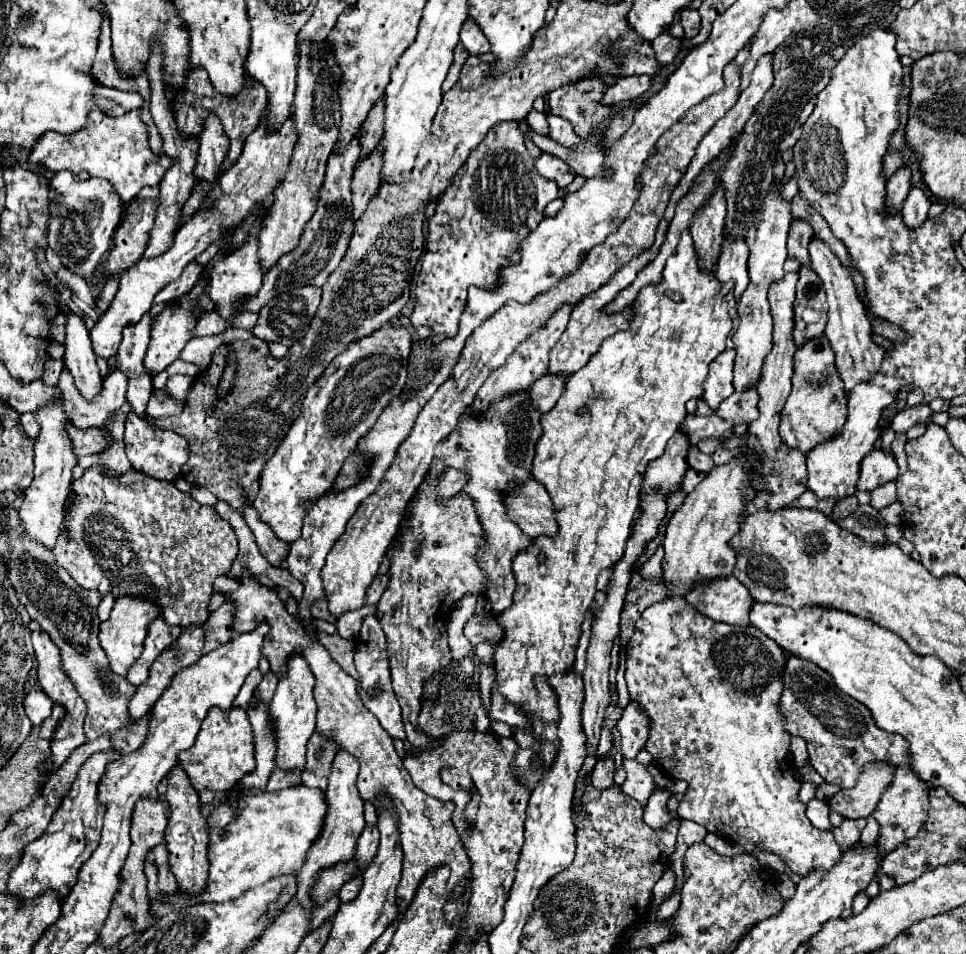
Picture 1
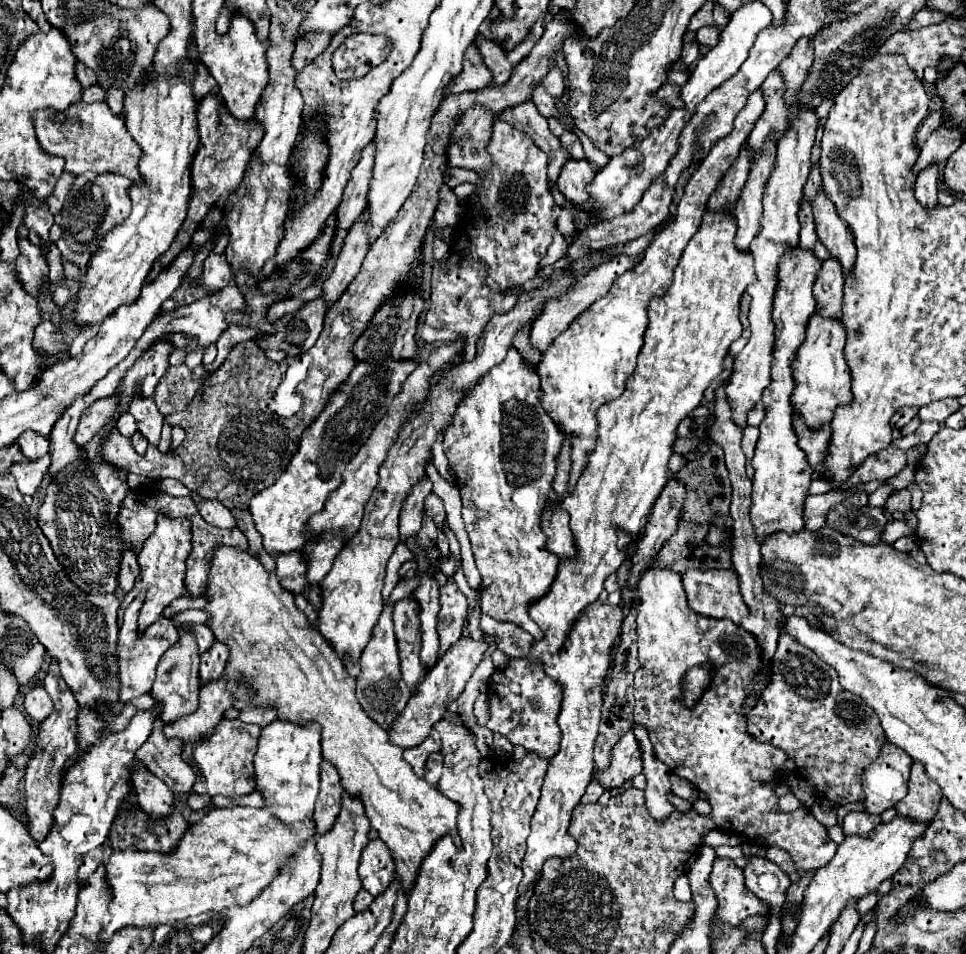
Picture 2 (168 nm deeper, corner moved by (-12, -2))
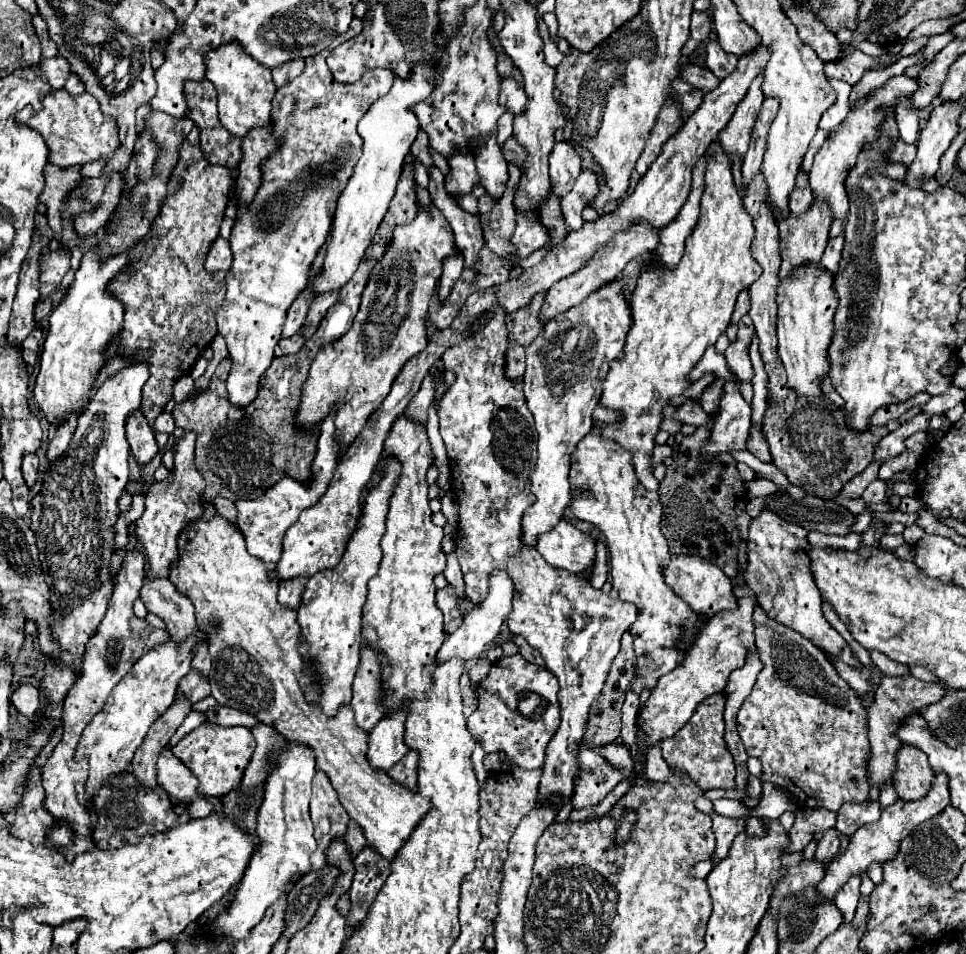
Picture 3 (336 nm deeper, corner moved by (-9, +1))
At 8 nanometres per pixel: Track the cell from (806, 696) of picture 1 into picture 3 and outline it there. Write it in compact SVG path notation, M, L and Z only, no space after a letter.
M760 604L754 610L753 623L755 645L760 650L764 670L758 674L752 694L744 700L738 712L738 734L748 756L762 760L762 780L768 780L790 792L806 808L826 808L838 812L846 802L864 802L870 790L866 780L870 744L868 714L860 698L854 694L848 682L836 674L834 666L826 660L820 648L816 648L798 632L792 632L792 628L776 624L776 620L769 618Z

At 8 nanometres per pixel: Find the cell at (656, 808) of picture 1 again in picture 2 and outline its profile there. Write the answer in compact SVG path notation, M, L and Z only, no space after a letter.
M635 725L633 731L635 731L635 737L639 741L639 751L641 751L641 761L643 761L643 775L647 779L645 801L647 801L649 815L653 819L663 821L665 817L669 817L675 811L675 807L669 803L669 793L671 793L669 775L671 775L671 771L655 757L651 741L647 737L647 729L643 725Z

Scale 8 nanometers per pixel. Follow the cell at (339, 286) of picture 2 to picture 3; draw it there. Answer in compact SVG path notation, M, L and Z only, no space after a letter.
M324 292L324 296L316 296L312 300L310 310L308 310L308 318L306 318L306 324L304 324L304 336L306 338L310 338L316 332L320 320L328 312L328 308L332 308L336 304L336 296L338 296L338 292Z

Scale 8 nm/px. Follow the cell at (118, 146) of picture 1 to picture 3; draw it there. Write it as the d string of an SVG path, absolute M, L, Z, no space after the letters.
M66 90L50 92L44 98L44 110L32 114L26 124L42 134L46 146L50 148L50 164L60 168L82 166L98 160L100 156L110 158L120 148L116 122L102 116L100 104L88 92L80 96L70 96Z

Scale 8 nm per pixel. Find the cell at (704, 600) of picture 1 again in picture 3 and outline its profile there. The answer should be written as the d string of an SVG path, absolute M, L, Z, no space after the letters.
M672 556L672 562L664 568L666 584L686 602L690 608L704 616L714 616L720 610L736 610L736 596L734 596L734 584L732 580L712 562L700 558L700 556Z

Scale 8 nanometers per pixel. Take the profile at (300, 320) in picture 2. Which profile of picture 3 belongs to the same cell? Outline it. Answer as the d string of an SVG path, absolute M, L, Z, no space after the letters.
M302 330L298 332L298 334L294 334L294 336L290 336L290 338L282 338L280 340L280 348L282 348L282 352L284 354L298 354L298 350L304 346L304 334L302 334Z

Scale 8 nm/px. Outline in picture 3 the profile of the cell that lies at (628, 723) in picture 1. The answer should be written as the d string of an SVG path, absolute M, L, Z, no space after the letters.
M580 748L578 762L580 774L574 782L574 796L570 800L574 810L602 802L604 796L624 778L624 772L612 768L612 764L604 760L604 756L590 748Z

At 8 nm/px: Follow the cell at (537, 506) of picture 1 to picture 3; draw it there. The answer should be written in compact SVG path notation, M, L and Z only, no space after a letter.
M562 518L552 532L538 536L536 550L544 556L544 560L556 568L564 568L572 574L584 572L590 564L594 564L596 548L594 540L580 532L574 524Z

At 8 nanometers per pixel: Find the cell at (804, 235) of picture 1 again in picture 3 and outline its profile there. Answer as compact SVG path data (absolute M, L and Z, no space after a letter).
M800 170L798 178L796 178L796 188L790 194L790 212L800 216L800 214L808 212L812 202L814 202L814 196L812 196L812 190L808 188L808 176Z

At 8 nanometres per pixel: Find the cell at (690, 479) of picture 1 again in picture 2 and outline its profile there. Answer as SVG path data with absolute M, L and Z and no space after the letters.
M747 427L747 429L743 431L743 443L741 443L741 449L743 449L747 461L753 459L753 451L755 451L757 439L759 439L759 427Z

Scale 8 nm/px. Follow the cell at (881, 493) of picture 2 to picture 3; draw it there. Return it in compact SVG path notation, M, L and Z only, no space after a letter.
M874 480L862 494L862 498L872 504L872 502L884 502L886 500L886 482L884 480Z

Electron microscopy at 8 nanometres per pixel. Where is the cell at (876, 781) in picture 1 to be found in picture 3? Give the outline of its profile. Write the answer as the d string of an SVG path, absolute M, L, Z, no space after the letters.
M884 676L880 682L880 688L876 690L876 700L868 708L868 738L870 738L870 748L872 748L872 760L868 762L868 782L876 788L884 788L892 784L892 772L896 772L896 752L900 750L900 740L896 738L896 722L904 720L908 712L926 708L932 702L938 702L944 696L942 684L930 684L922 682L914 676L900 676L900 678L890 678Z

